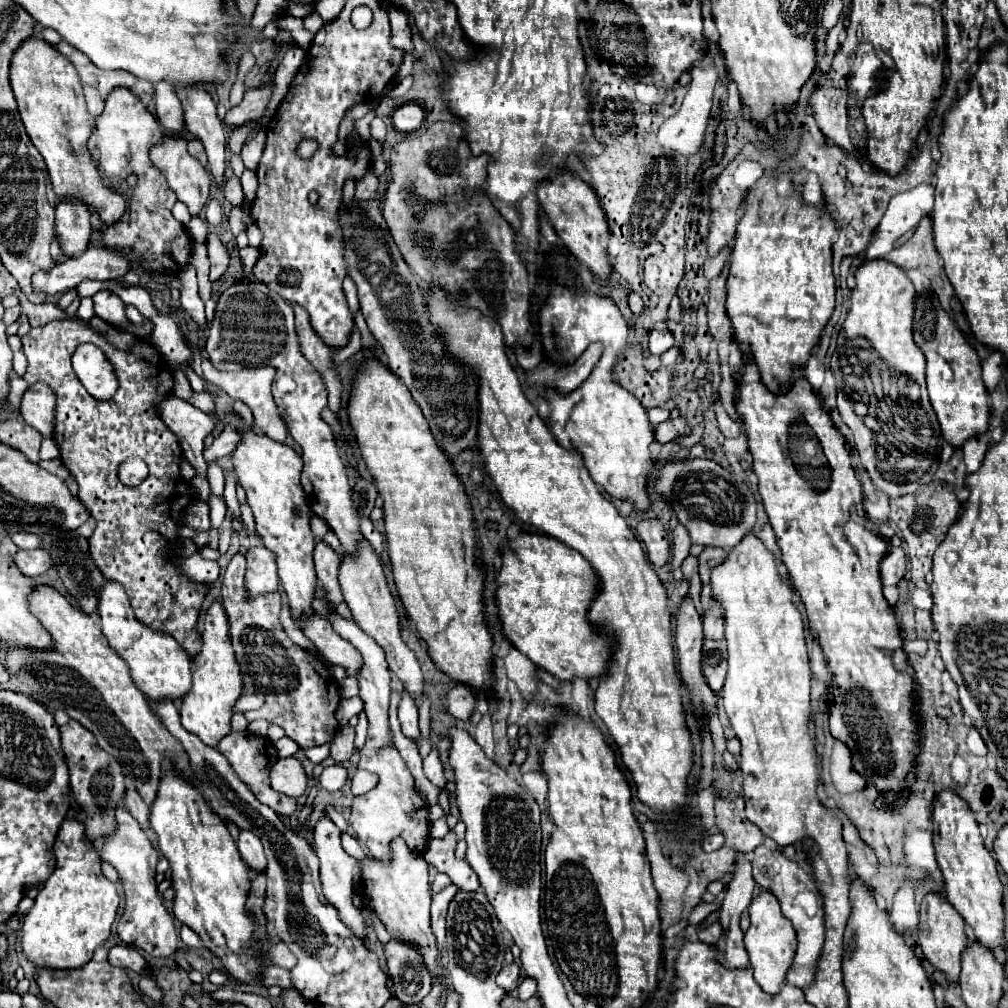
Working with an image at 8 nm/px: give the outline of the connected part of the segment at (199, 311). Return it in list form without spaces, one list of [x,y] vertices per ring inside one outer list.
[[[187,266],[187,270],[183,270],[183,274],[177,274],[179,282],[181,282],[181,308],[183,312],[193,318],[199,326],[199,338],[203,336],[201,326],[205,324],[205,312],[203,312],[203,300],[197,294],[197,278],[195,278],[195,268]]]

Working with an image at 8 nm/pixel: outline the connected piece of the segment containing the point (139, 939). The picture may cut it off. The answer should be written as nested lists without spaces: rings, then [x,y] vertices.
[[[117,808],[117,824],[117,832],[105,840],[101,850],[101,858],[115,866],[127,900],[123,916],[117,924],[117,934],[127,946],[133,944],[135,948],[141,948],[151,956],[169,958],[173,954],[173,948],[179,946],[179,936],[175,932],[173,916],[167,912],[167,908],[163,906],[163,898],[157,892],[155,866],[159,860],[159,852],[153,848],[147,834],[125,808]]]

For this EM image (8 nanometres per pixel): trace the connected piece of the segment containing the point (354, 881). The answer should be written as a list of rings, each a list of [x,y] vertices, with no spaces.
[[[325,816],[319,820],[315,828],[315,852],[321,862],[321,886],[327,902],[337,908],[339,918],[343,920],[345,926],[351,926],[349,930],[355,932],[357,938],[367,942],[367,918],[363,916],[363,884],[361,884],[361,866],[359,860],[349,856],[343,846],[341,846],[341,832],[335,828],[335,824]]]

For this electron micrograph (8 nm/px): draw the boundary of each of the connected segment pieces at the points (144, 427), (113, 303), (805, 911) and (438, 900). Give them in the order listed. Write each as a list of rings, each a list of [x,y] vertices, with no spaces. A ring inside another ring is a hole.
[[[55,320],[41,328],[31,328],[21,338],[21,342],[29,362],[23,378],[29,384],[35,384],[35,382],[49,384],[57,396],[55,440],[61,448],[61,462],[75,476],[79,484],[79,500],[87,506],[87,510],[97,522],[95,532],[89,538],[91,558],[95,560],[95,564],[99,566],[99,570],[103,572],[107,580],[119,582],[125,588],[131,600],[131,608],[143,624],[151,626],[153,630],[163,630],[165,634],[171,634],[179,642],[179,646],[189,654],[189,658],[195,658],[201,646],[197,622],[203,610],[203,598],[209,592],[211,582],[195,582],[175,568],[175,560],[181,558],[181,550],[179,550],[181,538],[177,530],[179,526],[183,526],[185,510],[191,506],[191,502],[197,502],[197,494],[191,488],[191,484],[183,482],[179,474],[183,452],[179,450],[177,438],[175,434],[171,434],[171,430],[167,430],[165,422],[159,418],[159,412],[155,410],[155,406],[159,406],[159,398],[167,398],[167,394],[173,392],[173,372],[167,360],[159,354],[157,346],[145,340],[137,340],[129,350],[119,350],[101,332],[77,320]],[[85,342],[99,346],[109,358],[109,362],[115,366],[117,378],[121,382],[121,398],[115,398],[109,402],[95,400],[75,376],[71,368],[71,356],[75,348]],[[129,456],[143,458],[149,468],[149,476],[143,480],[141,486],[135,486],[135,488],[123,486],[117,480],[117,466]]]
[[[101,290],[101,292],[93,294],[93,302],[95,302],[95,314],[101,320],[105,320],[107,324],[125,326],[129,322],[127,316],[125,316],[125,304],[113,292]]]
[[[757,846],[753,852],[753,878],[763,890],[771,890],[781,904],[781,912],[791,920],[793,928],[797,930],[797,954],[793,966],[787,974],[787,982],[795,984],[797,988],[805,988],[813,982],[813,974],[817,968],[817,960],[825,942],[825,926],[823,926],[823,898],[815,886],[811,874],[801,868],[797,862],[787,860],[777,848],[773,846]]]
[[[455,884],[445,886],[441,892],[437,892],[433,896],[433,904],[431,904],[431,928],[433,934],[437,936],[439,948],[441,948],[441,962],[445,962],[445,918],[447,918],[447,906],[449,900],[455,898],[455,894],[459,892],[459,888]]]

